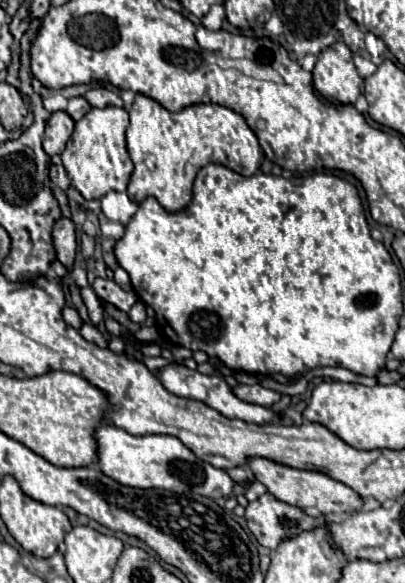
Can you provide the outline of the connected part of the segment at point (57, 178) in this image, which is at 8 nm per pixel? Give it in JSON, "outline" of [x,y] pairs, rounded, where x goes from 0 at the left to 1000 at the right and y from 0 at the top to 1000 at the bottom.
{"outline":[[[128,281],[128,285],[123,285],[123,309],[158,328],[173,321],[173,305],[156,283],[143,285]]]}

